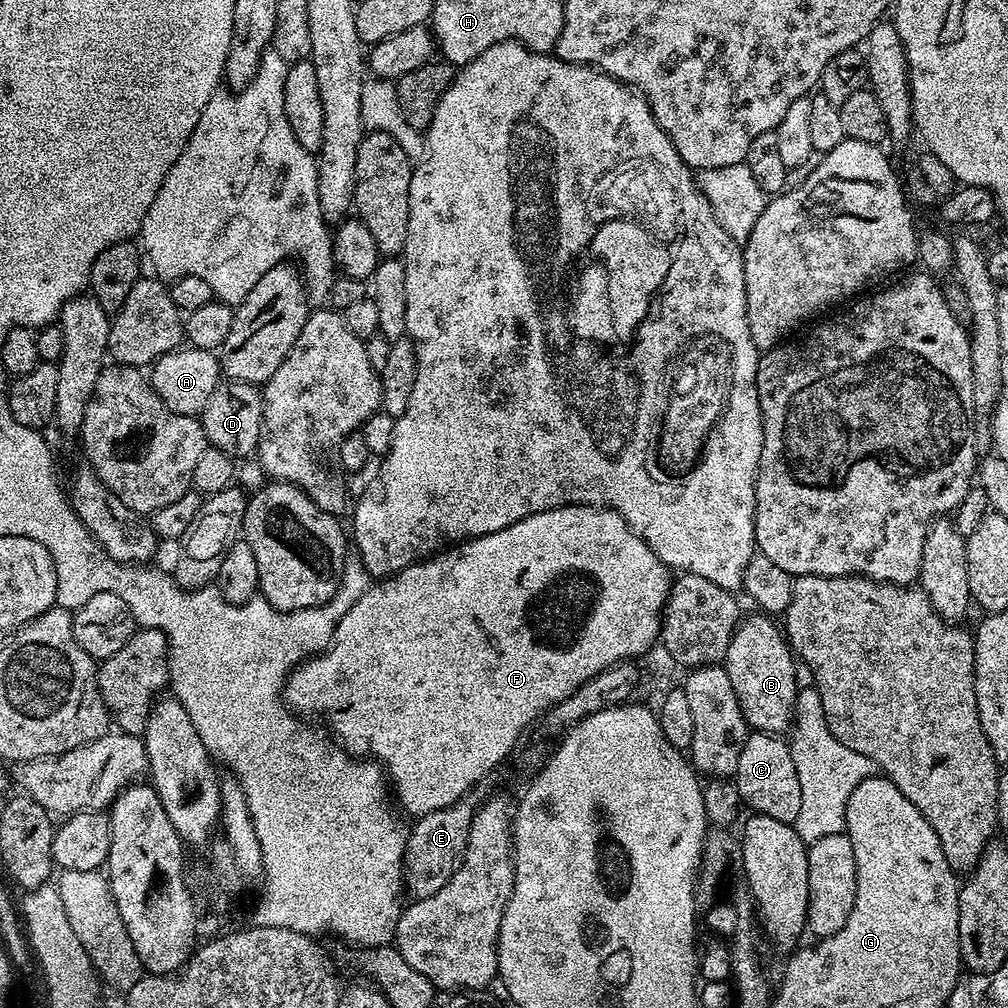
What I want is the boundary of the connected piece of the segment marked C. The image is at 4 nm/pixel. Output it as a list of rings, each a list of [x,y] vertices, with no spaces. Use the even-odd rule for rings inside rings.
[[[749,731],[746,738],[746,746],[742,746],[742,754],[738,757],[738,770],[734,777],[734,783],[741,801],[752,807],[753,813],[761,812],[770,818],[778,818],[778,822],[786,822],[795,825],[798,814],[802,810],[802,786],[798,786],[798,770],[794,766],[791,747],[784,744],[779,735],[770,732]]]

